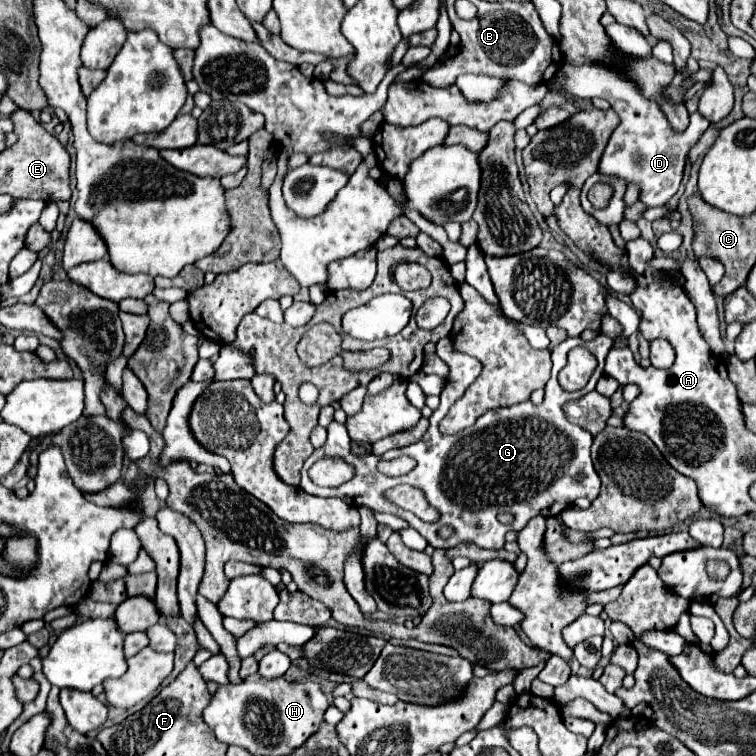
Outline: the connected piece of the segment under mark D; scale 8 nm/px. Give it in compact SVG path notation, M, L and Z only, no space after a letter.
M591 62L583 66L563 64L555 74L555 82L549 82L547 86L551 92L557 92L561 96L605 98L611 104L611 108L619 114L621 124L611 134L611 140L599 164L599 172L609 176L619 176L627 182L637 182L641 186L639 200L643 200L649 208L665 206L671 200L671 196L679 190L687 152L709 126L709 120L705 120L705 116L693 112L687 130L673 132L671 124L667 122L665 114L661 112L655 100L645 98L641 88L637 88L633 80L629 80L629 76L625 76L621 70L609 70L609 66L603 66L599 62Z

